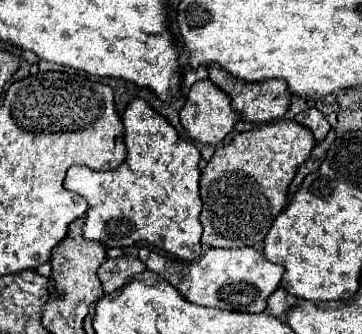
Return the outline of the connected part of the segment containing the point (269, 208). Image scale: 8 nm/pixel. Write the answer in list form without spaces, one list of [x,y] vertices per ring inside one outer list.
[[[280,120],[242,132],[230,144],[216,148],[200,180],[200,196],[204,202],[200,214],[204,226],[202,242],[216,248],[242,248],[262,242],[288,202],[288,186],[296,168],[310,156],[314,146],[316,140],[306,126],[294,120]]]

